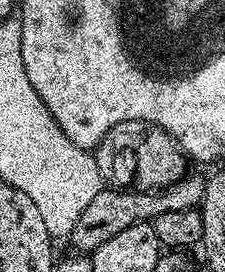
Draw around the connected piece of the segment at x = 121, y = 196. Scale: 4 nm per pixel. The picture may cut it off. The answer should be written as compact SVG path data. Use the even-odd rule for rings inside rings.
M189 173L187 176L175 182L173 186L167 186L166 189L153 192L151 190L137 190L135 188L102 188L90 204L86 204L86 212L78 216L74 224L70 241L72 241L73 251L91 252L96 250L110 236L118 236L118 232L130 228L130 224L139 222L151 222L162 212L180 212L182 208L197 209L204 200L205 179L198 175Z

